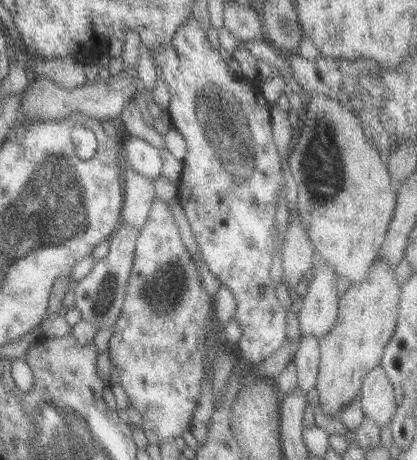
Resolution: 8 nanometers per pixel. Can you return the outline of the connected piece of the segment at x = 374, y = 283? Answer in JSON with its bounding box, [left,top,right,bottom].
[315,259,400,417]

